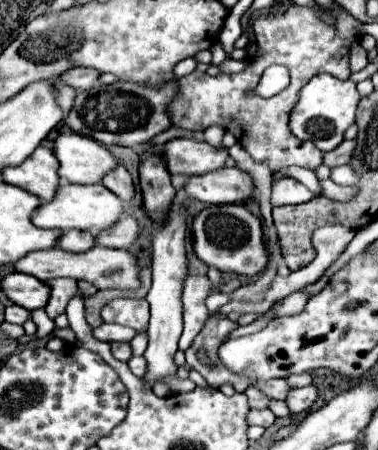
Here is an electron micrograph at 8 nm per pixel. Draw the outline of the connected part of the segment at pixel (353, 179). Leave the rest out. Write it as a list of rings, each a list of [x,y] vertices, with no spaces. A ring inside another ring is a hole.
[[[349,165],[332,168],[330,179],[339,185],[352,185],[358,182],[358,176]]]

